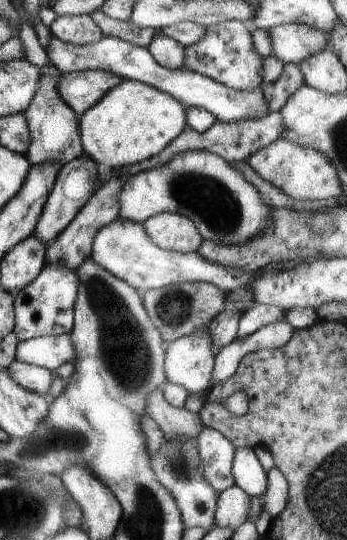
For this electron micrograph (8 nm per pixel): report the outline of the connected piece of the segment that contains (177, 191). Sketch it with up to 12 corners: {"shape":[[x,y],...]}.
{"shape":[[206,150],[128,176],[118,217],[169,211],[202,240],[237,245],[271,208]]}

